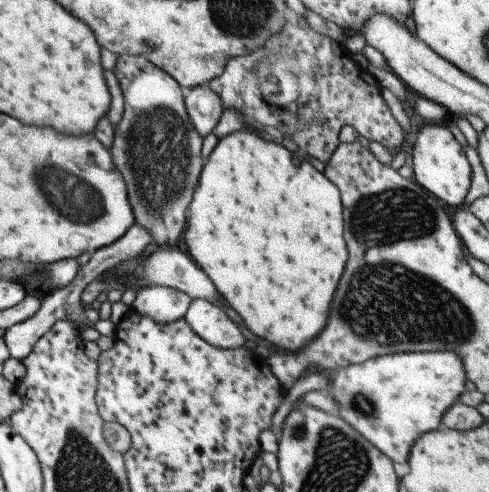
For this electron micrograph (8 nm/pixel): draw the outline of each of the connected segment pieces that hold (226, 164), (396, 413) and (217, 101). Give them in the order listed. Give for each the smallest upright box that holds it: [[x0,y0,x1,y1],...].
[[184,129,348,352],[329,350,468,464],[184,83,224,138]]

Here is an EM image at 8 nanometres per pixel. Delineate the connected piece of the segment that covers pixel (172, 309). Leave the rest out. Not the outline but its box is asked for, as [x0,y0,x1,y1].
[131,285,192,324]

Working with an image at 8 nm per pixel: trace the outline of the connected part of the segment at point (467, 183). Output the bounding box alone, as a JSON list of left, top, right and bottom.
[410,123,473,208]

